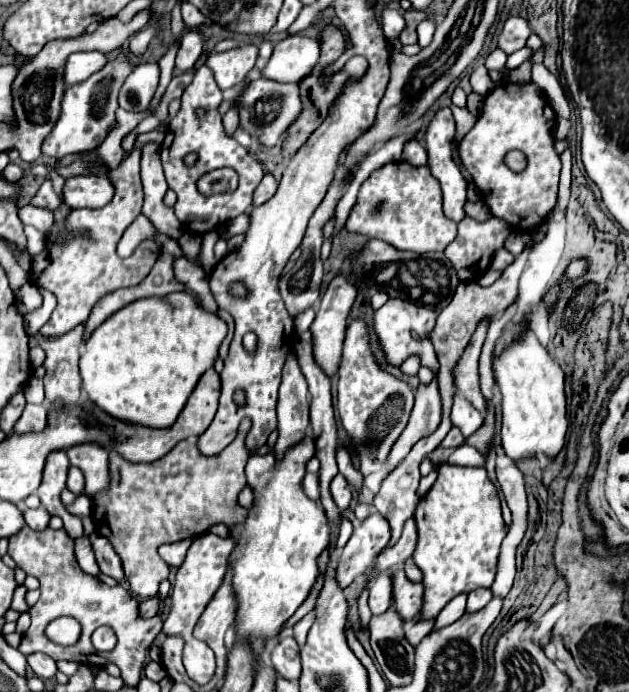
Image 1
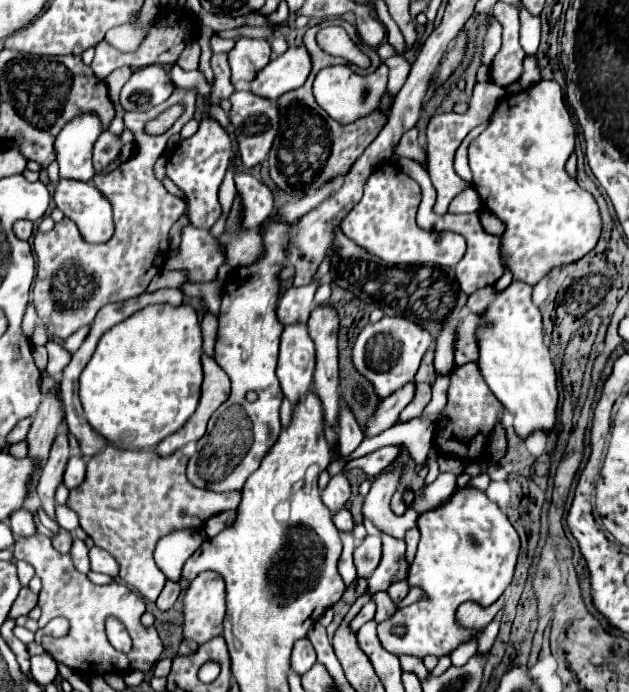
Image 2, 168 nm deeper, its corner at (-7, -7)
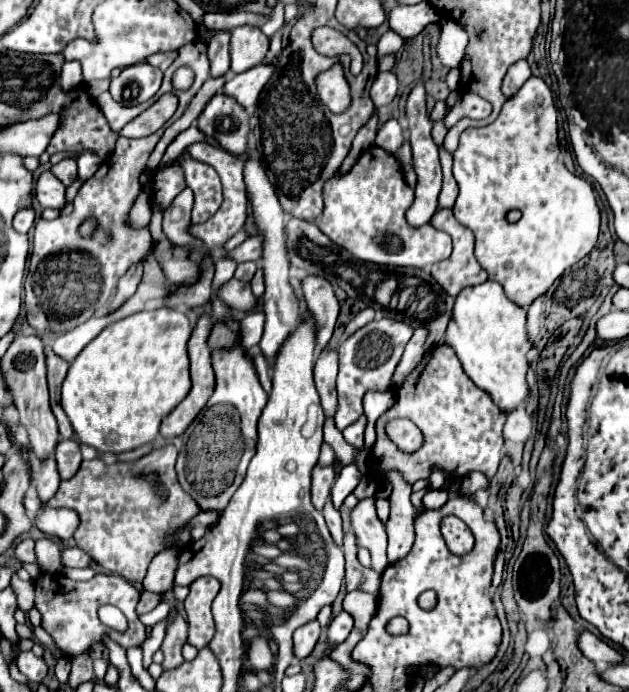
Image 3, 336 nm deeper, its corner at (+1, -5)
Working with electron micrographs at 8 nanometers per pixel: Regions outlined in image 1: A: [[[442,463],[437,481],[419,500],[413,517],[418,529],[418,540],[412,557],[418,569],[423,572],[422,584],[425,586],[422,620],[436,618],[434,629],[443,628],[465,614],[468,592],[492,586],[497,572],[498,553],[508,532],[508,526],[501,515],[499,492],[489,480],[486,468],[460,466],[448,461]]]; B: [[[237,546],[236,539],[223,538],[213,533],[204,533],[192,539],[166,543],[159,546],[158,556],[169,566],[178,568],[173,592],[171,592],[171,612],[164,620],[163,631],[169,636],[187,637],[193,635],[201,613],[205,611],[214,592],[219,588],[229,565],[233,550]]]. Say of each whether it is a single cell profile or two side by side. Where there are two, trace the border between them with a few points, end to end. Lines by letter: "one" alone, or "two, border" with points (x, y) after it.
A: two, border (467, 593), (457, 593), (438, 612), (436, 617)
B: two, border (192, 539), (185, 553), (178, 567)

